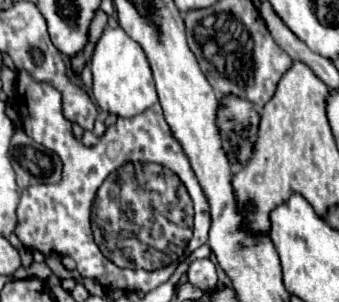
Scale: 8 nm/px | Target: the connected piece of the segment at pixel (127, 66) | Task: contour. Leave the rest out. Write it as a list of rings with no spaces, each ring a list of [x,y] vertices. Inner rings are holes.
[[[120,26],[104,28],[100,40],[96,42],[90,66],[92,66],[92,76],[94,76],[92,94],[94,94],[96,104],[104,112],[128,118],[128,116],[142,114],[146,108],[158,102],[146,54],[140,48],[140,44],[134,42]]]

